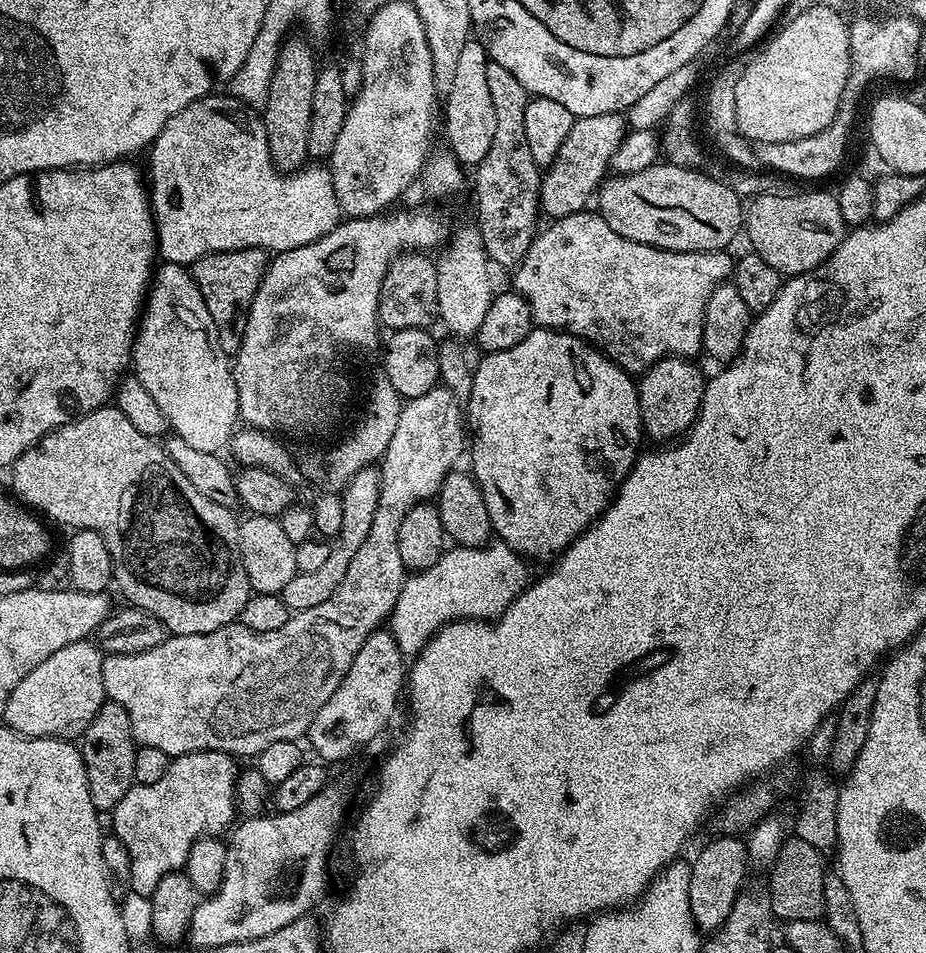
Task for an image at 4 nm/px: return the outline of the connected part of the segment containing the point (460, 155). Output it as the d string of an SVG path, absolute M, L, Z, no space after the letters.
M468 39L466 46L462 46L458 70L446 94L445 100L448 101L442 104L442 132L444 128L444 136L448 139L446 148L462 166L480 164L494 142L494 102L486 86L486 66L489 62L488 52L479 40Z

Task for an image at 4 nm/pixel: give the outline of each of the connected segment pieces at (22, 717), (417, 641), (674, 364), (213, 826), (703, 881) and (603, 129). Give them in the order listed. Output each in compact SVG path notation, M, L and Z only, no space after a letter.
M91 639L79 640L54 650L42 666L30 670L10 694L2 709L3 723L23 736L54 736L75 741L106 702L102 682L105 653Z
M489 542L483 548L449 547L425 572L411 573L402 586L402 594L398 594L398 602L394 602L392 615L386 621L387 631L391 632L398 650L405 658L415 658L428 644L429 638L448 624L456 620L487 620L489 622L502 615L522 594L530 583L528 576L529 561L510 545L503 542Z
M667 355L639 377L636 393L640 407L640 423L645 437L656 442L672 442L683 437L698 418L706 375L696 365L697 361L683 356Z
M187 752L185 756L177 756L169 763L166 774L162 774L158 782L133 784L126 798L122 798L122 802L118 802L118 806L111 809L112 832L120 839L122 846L126 846L126 854L130 854L131 891L143 896L151 896L158 882L166 878L166 874L181 871L187 865L194 841L202 840L206 836L219 837L233 827L238 816L236 764L237 761L227 752Z
M732 834L720 835L724 836L710 841L697 854L696 860L691 861L690 914L693 915L693 922L699 931L704 934L719 932L726 918L730 918L730 910L734 908L734 902L740 897L746 884L744 875L750 872L747 843Z
M621 113L575 117L570 126L570 134L566 134L558 154L540 177L540 206L543 215L552 220L560 220L563 216L585 211L589 207L588 199L597 195L625 135L626 120Z

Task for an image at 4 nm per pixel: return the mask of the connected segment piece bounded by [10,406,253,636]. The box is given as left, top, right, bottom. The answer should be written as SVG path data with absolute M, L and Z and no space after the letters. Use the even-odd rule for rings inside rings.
M115 406L96 408L92 412L86 412L74 420L69 420L61 428L47 432L34 447L27 448L10 465L11 472L13 488L11 491L17 501L23 502L29 509L35 510L37 513L43 514L42 512L45 512L50 519L65 524L68 530L85 528L91 532L97 532L102 538L102 542L106 542L106 550L110 550L114 584L115 587L120 587L121 594L128 599L125 601L131 607L141 608L143 612L149 612L151 616L158 618L158 622L162 622L162 626L171 635L210 634L222 626L239 621L242 606L246 606L249 596L253 595L253 590L246 578L246 570L240 561L240 551L238 550L240 520L238 516L235 516L235 511L232 508L218 506L218 502L210 502L210 498L205 498L190 483L190 478L186 478L186 474L182 474L182 470L178 470L178 466L174 466L174 462L163 447L153 437L139 432L130 422L130 418L126 418L126 414L122 414L120 408Z

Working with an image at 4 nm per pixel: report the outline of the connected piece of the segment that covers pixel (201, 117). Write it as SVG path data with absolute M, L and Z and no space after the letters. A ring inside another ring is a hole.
M231 94L216 95L203 96L201 100L190 102L190 106L186 106L186 110L178 110L178 114L174 114L174 118L170 118L166 122L166 126L162 126L158 138L150 146L150 151L147 153L147 156L149 156L146 180L150 185L150 203L152 219L156 222L156 246L159 259L169 264L191 266L195 260L211 252L263 248L269 253L275 254L286 250L294 250L298 246L306 246L310 242L318 242L318 238L330 234L330 230L334 230L342 220L340 203L334 194L331 171L327 167L308 168L309 166L301 166L295 172L280 172L270 158L270 146L266 142L266 130L261 113L255 107L244 104Z

